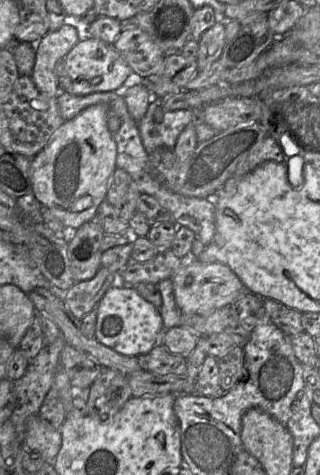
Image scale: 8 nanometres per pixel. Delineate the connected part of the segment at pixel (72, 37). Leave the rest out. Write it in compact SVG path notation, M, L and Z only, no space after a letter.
M64 24L58 30L48 32L36 43L36 62L31 78L39 91L58 98L61 90L56 76L56 66L82 36L81 27Z

